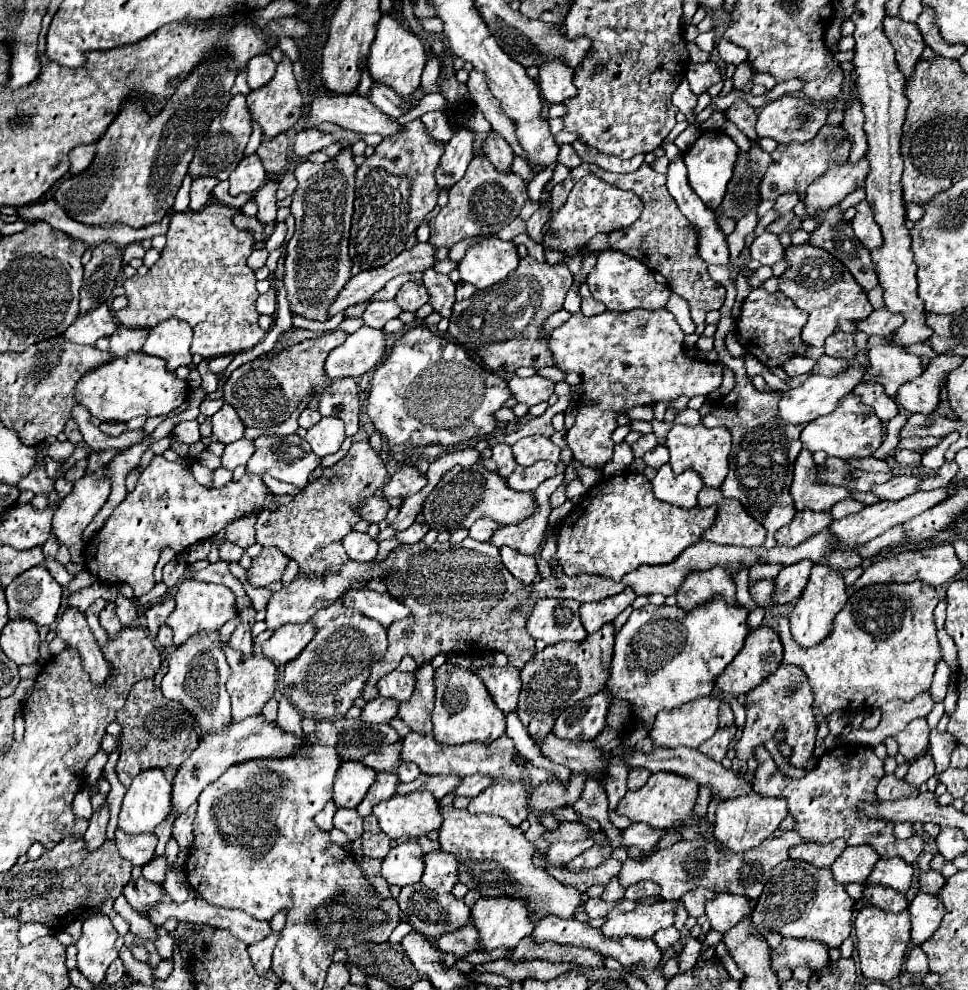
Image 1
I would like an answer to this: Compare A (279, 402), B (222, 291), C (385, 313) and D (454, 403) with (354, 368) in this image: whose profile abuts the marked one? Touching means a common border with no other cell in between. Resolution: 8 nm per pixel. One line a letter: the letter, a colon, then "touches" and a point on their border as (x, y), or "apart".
A: touches (326, 358)
B: apart
C: touches (373, 327)
D: touches (382, 360)

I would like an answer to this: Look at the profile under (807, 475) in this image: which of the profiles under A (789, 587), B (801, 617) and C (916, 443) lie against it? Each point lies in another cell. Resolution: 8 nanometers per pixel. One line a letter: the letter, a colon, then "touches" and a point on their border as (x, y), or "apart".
A: apart
B: apart
C: apart

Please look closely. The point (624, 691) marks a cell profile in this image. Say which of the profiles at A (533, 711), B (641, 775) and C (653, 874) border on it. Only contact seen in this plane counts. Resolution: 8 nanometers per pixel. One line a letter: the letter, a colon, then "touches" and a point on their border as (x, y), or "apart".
A: touches (610, 660)
B: apart
C: apart

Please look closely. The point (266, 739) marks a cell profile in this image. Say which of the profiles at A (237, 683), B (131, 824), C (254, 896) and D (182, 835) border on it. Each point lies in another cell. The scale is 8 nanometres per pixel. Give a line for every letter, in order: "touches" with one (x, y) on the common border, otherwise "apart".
A: touches (246, 717)
B: touches (170, 801)
C: touches (246, 760)
D: touches (185, 811)

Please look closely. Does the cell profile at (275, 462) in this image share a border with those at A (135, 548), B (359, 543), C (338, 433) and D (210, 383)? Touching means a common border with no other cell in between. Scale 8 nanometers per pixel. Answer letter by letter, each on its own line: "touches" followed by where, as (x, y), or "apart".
A: touches (252, 474)
B: apart
C: touches (312, 449)
D: apart

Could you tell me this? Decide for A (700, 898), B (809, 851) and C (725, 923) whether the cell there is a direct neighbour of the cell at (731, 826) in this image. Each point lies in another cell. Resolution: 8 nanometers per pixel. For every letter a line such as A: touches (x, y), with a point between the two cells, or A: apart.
A: apart
B: apart
C: apart

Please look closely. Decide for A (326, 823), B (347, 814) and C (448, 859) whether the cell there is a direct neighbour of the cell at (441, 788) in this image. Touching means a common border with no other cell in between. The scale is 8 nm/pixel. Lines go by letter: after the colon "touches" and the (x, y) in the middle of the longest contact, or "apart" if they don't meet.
A: apart
B: apart
C: apart

